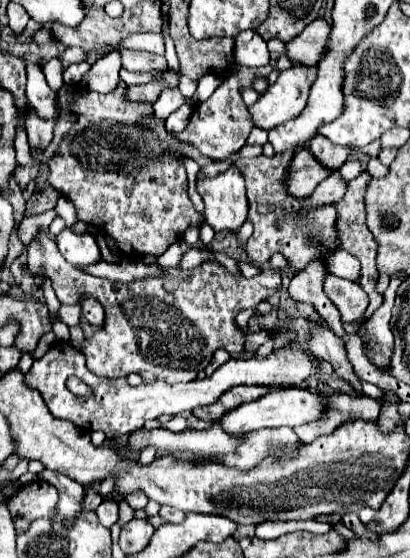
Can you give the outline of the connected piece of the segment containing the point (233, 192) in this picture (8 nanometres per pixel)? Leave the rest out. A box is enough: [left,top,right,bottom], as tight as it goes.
[196,166,248,232]

